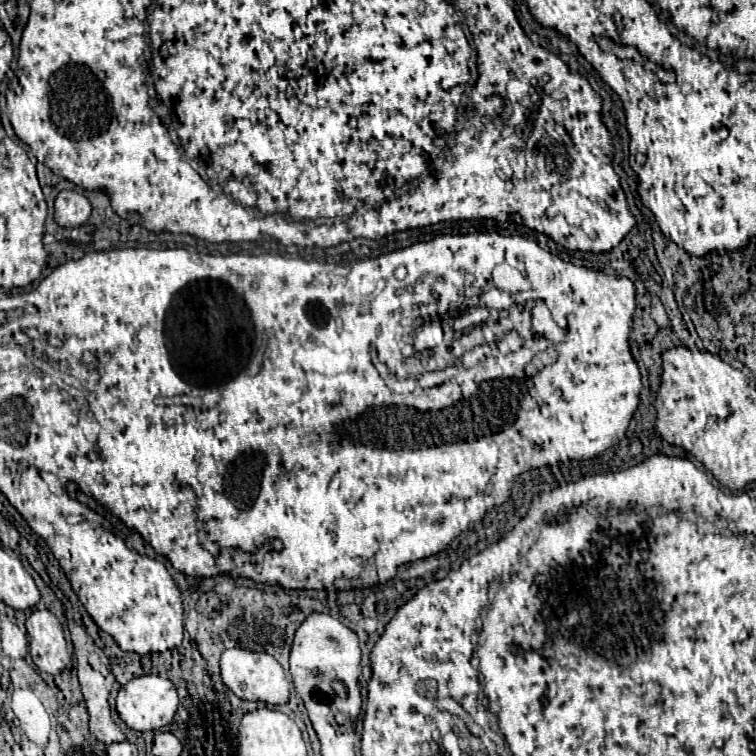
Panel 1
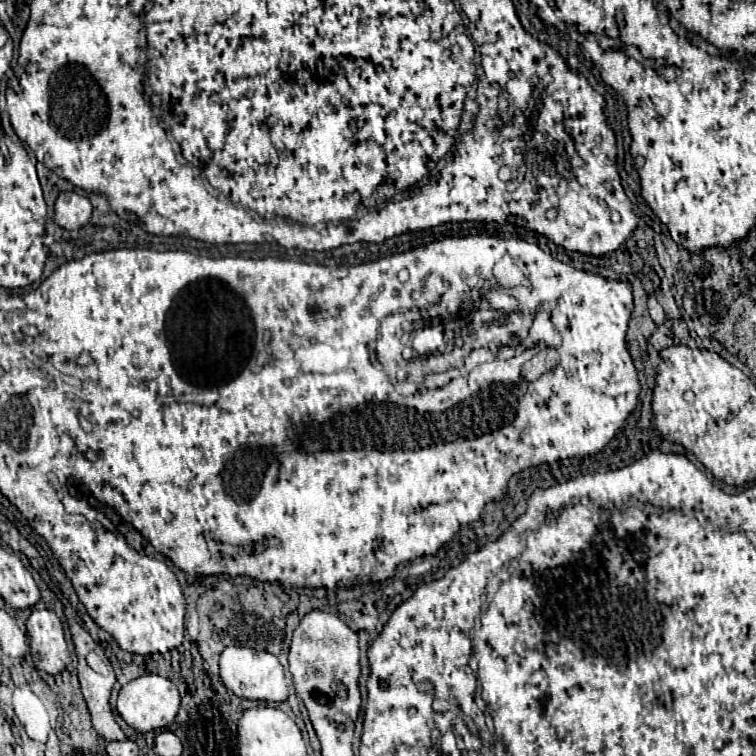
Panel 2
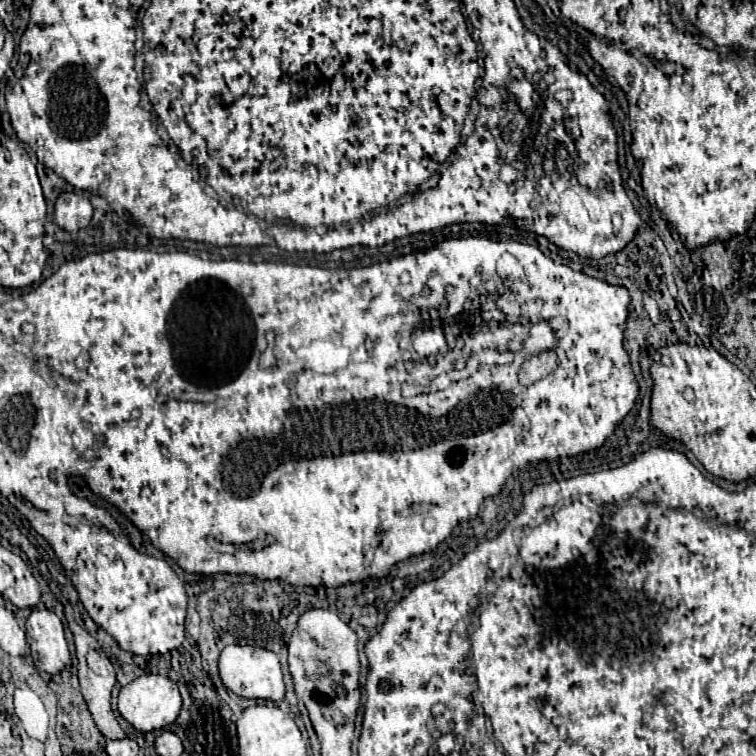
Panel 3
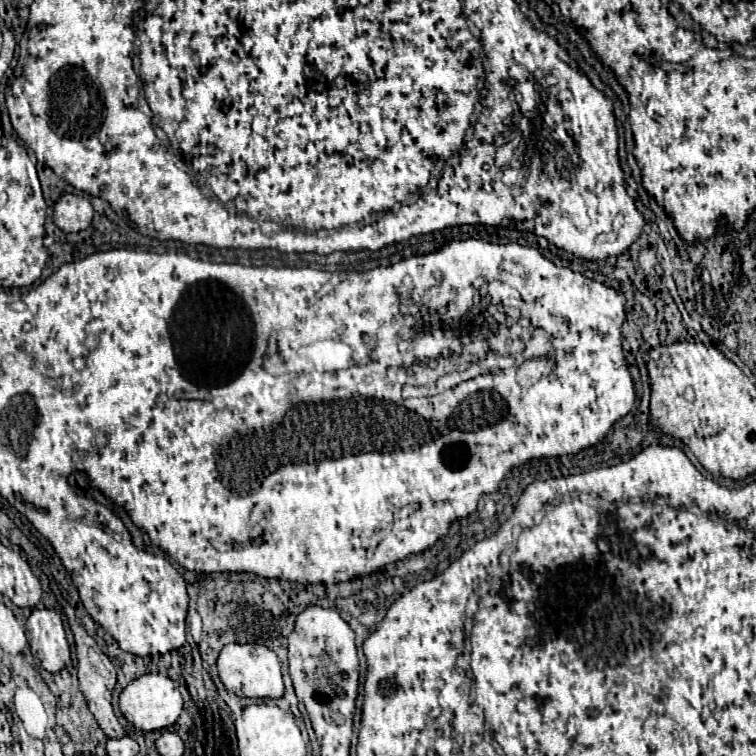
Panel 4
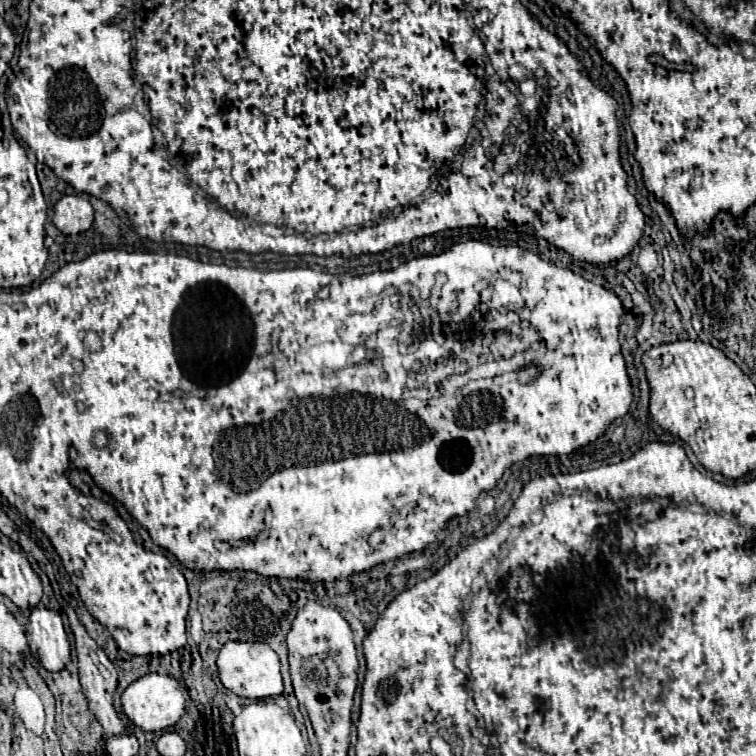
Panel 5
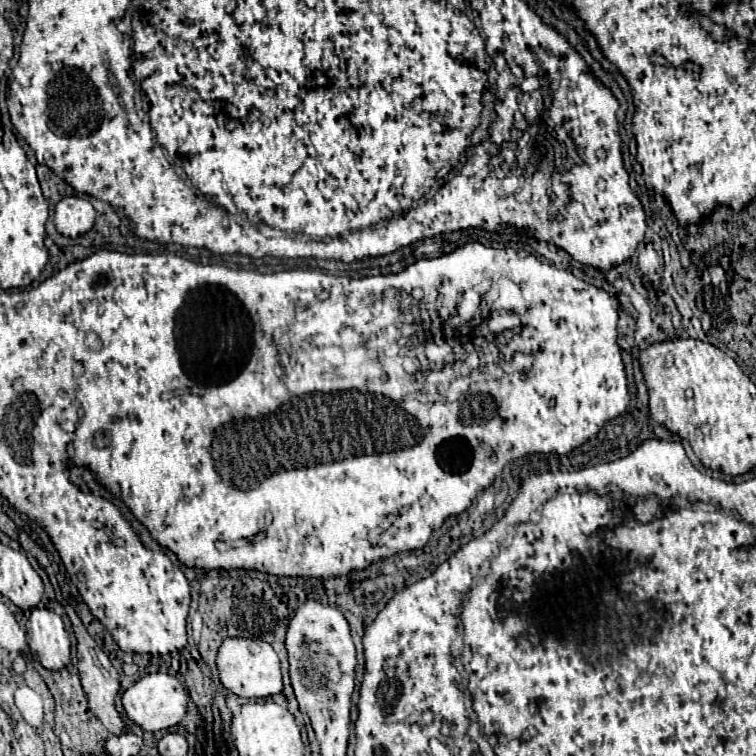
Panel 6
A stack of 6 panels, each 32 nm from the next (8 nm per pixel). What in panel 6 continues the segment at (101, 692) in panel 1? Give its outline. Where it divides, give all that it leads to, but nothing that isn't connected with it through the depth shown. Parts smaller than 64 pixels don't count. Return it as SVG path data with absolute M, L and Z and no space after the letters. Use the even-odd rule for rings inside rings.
M72 616L72 630L76 634L76 640L78 640L78 670L80 670L80 680L82 680L82 688L88 696L88 706L90 710L96 714L96 718L104 724L104 728L110 732L110 734L122 734L124 732L124 724L122 724L122 718L120 714L116 712L114 708L114 698L118 694L118 688L120 688L120 676L116 672L116 668L110 664L108 656L102 652L102 648L92 640L92 636L86 632L84 624L80 622L78 616Z

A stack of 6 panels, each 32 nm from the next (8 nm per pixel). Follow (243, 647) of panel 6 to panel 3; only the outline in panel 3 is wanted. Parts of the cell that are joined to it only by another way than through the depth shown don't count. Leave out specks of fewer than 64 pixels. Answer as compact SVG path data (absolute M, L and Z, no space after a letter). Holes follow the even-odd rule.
M226 646L220 654L220 678L228 690L236 696L252 700L272 700L280 702L286 696L286 686L282 678L282 666L274 652L254 646Z

